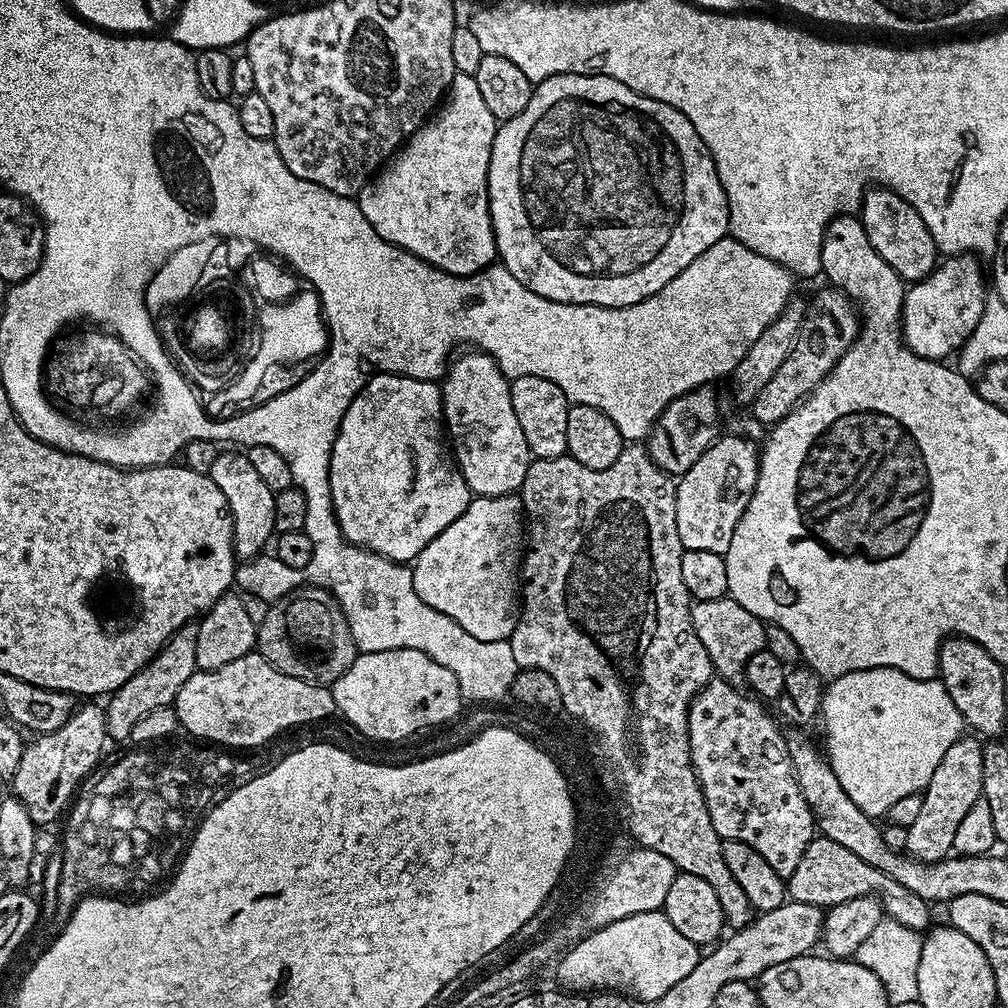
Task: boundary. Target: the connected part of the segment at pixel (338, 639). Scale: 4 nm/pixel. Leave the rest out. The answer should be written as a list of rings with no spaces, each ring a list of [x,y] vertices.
[[[309,586],[296,588],[280,600],[269,603],[266,609],[268,613],[258,620],[256,648],[275,668],[282,670],[282,674],[290,674],[290,678],[298,678],[302,682],[331,686],[356,661],[358,649],[350,634],[346,614],[328,590]]]

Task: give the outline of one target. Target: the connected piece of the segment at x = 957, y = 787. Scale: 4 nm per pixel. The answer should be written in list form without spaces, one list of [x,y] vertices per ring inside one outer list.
[[[964,734],[946,750],[934,778],[930,778],[922,793],[922,811],[908,827],[906,844],[903,851],[907,855],[926,861],[947,860],[953,855],[954,837],[962,818],[969,812],[974,802],[982,799],[982,750],[984,744],[975,735]]]

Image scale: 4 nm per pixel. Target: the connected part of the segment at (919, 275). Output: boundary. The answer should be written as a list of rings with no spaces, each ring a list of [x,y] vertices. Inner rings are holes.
[[[872,186],[864,194],[858,215],[866,230],[866,238],[870,238],[870,246],[878,250],[880,257],[900,275],[901,280],[924,280],[932,273],[938,263],[938,249],[930,230],[926,230],[926,222],[922,222],[918,210],[914,210],[910,202],[889,188]]]

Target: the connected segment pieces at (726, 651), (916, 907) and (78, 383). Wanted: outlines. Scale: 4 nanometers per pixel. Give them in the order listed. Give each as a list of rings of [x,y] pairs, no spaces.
[[[731,598],[695,601],[692,606],[692,621],[702,646],[706,646],[706,654],[710,654],[717,677],[739,677],[748,665],[749,658],[764,648],[764,621],[750,614],[750,610]]]
[[[817,835],[810,846],[806,846],[806,854],[802,854],[797,869],[786,881],[786,892],[791,899],[825,910],[835,908],[842,902],[850,902],[850,898],[873,895],[894,922],[901,923],[912,931],[923,933],[933,923],[932,912],[928,909],[931,908],[929,901],[918,898],[914,890],[906,890],[902,882],[894,882],[894,878],[882,874],[882,870],[874,870],[870,862],[862,862],[862,858],[846,850],[846,846],[838,846],[838,842],[822,835]]]
[[[89,328],[80,338],[74,341],[70,352],[62,352],[58,358],[49,359],[45,367],[45,385],[49,393],[60,394],[72,406],[84,406],[92,404],[100,408],[106,408],[118,404],[124,410],[136,403],[140,396],[150,386],[150,378],[144,366],[133,355],[127,346],[112,333],[100,329]]]

